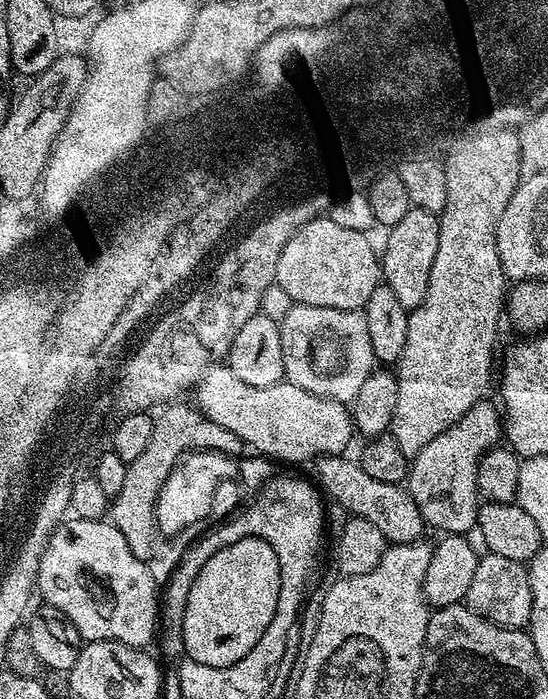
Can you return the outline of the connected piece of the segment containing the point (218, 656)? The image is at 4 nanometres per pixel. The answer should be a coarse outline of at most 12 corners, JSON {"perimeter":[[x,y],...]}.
{"perimeter":[[247,536],[198,570],[184,650],[228,667],[266,634],[278,554]]}

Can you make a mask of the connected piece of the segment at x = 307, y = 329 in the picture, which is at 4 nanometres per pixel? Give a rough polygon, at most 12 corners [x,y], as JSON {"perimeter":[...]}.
{"perimeter":[[293,303],[287,383],[343,404],[377,363],[363,311]]}

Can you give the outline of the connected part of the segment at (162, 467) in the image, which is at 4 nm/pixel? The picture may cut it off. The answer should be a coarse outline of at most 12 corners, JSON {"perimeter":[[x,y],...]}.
{"perimeter":[[191,403],[155,417],[146,451],[110,500],[110,522],[151,561],[156,499],[193,450],[236,454],[239,438]]}

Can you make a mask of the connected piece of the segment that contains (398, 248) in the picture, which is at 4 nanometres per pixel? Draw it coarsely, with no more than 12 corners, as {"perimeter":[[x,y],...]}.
{"perimeter":[[411,207],[387,229],[383,283],[409,310],[426,298],[439,215]]}

